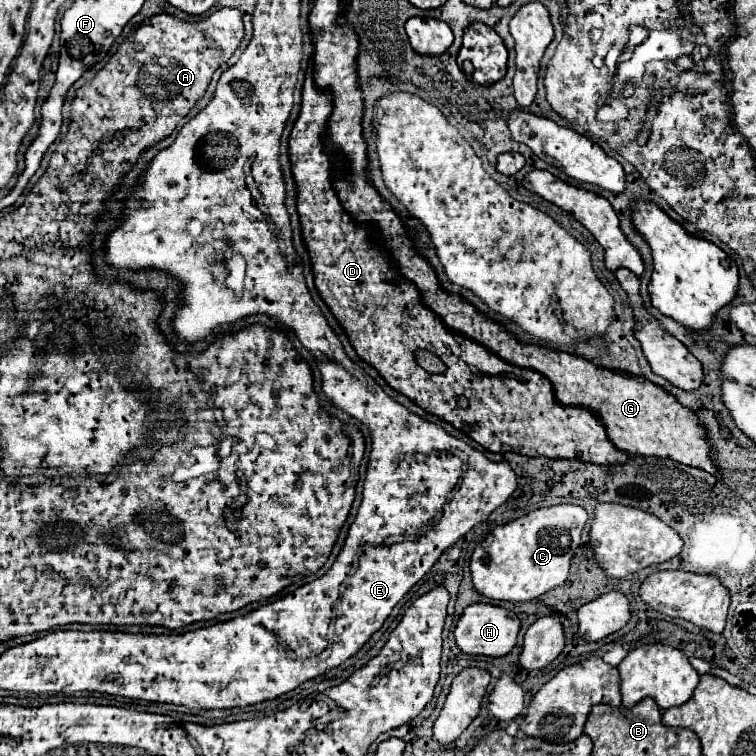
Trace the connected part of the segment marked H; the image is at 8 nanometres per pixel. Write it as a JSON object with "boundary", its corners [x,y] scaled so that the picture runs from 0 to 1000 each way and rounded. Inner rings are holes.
{"boundary":[[[624,799],[608,815],[601,833],[601,844],[603,844],[606,857],[614,865],[661,870],[661,868],[669,868],[683,854],[685,833],[688,833],[688,820],[680,810],[664,802],[651,802],[651,799]]]}

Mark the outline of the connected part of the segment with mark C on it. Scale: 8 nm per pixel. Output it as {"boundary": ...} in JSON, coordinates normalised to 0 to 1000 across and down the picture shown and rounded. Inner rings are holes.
{"boundary":[[[738,667],[712,672],[680,690],[656,696],[651,701],[648,720],[643,725],[632,722],[622,738],[622,757],[630,783],[651,794],[698,796],[746,772],[754,741],[770,720],[767,706],[775,685],[778,680],[770,669]]]}

